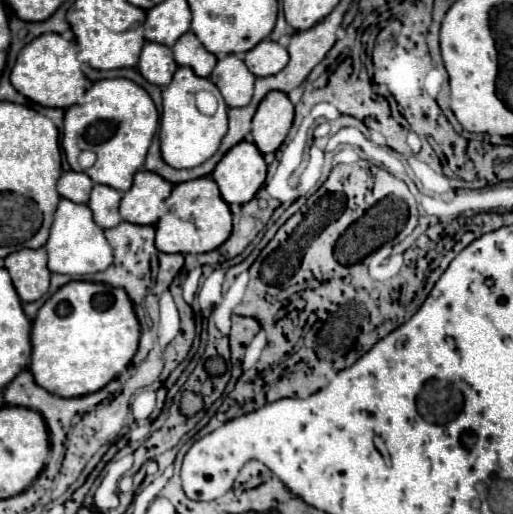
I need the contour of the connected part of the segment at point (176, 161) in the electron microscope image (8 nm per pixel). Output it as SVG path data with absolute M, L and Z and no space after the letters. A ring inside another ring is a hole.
M179 67L173 75L173 81L167 87L163 87L163 113L161 113L161 129L159 129L163 161L175 169L197 167L205 163L219 149L225 131L227 131L227 105L219 89L209 79L197 77L193 69ZM203 89L211 91L219 99L219 109L213 117L201 115L195 107L195 93Z

